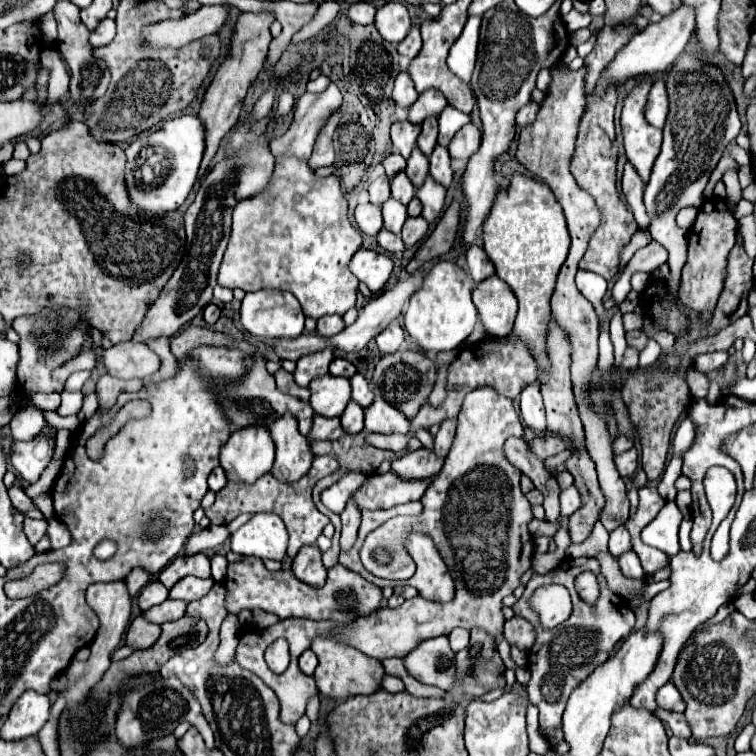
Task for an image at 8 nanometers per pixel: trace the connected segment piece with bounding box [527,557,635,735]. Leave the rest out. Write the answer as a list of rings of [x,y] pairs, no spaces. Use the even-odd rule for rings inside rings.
[[[565,557],[553,571],[545,573],[537,581],[539,585],[549,585],[549,583],[559,583],[565,585],[571,593],[573,599],[573,613],[567,621],[557,625],[551,631],[539,631],[533,653],[529,653],[529,671],[531,671],[531,681],[527,683],[527,693],[529,701],[539,709],[539,727],[541,729],[555,729],[557,735],[561,731],[561,715],[565,711],[567,699],[571,691],[583,683],[595,667],[603,665],[615,645],[627,637],[633,631],[635,625],[635,615],[629,609],[629,603],[625,597],[619,597],[607,589],[607,583],[603,581],[603,575],[599,573],[599,563],[589,557],[573,559]],[[583,571],[593,571],[599,581],[599,599],[595,605],[585,603],[579,593],[575,591],[575,577]]]

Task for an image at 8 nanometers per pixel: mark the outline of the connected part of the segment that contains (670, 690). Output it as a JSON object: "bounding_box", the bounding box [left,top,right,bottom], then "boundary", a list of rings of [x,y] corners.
{"bounding_box":[657,681,685,713],"boundary":[[[671,681],[669,683],[665,683],[659,691],[657,691],[657,705],[661,707],[661,709],[667,709],[667,711],[677,711],[677,713],[683,713],[685,711],[685,701],[683,701],[683,697],[679,695],[679,691],[675,689],[675,685],[671,685]]]}

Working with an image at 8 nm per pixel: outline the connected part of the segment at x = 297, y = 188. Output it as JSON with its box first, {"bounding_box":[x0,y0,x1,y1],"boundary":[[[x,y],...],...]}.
{"bounding_box":[217,157,361,319],"boundary":[[[295,157],[277,159],[271,185],[241,203],[233,211],[233,231],[229,247],[223,255],[217,283],[221,287],[241,287],[243,291],[259,289],[279,289],[293,293],[307,317],[319,319],[323,315],[345,315],[347,309],[355,307],[357,277],[349,271],[349,261],[353,253],[361,247],[361,233],[351,225],[347,217],[347,201],[341,191],[341,181],[337,175],[315,177],[305,161],[295,161]]]}

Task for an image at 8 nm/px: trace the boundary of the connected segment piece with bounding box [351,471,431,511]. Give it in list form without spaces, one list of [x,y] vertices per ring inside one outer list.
[[[391,471],[385,475],[373,475],[369,477],[355,493],[353,501],[357,507],[375,511],[375,509],[391,509],[401,503],[419,501],[427,489],[431,479],[427,481],[403,481],[395,477]]]

